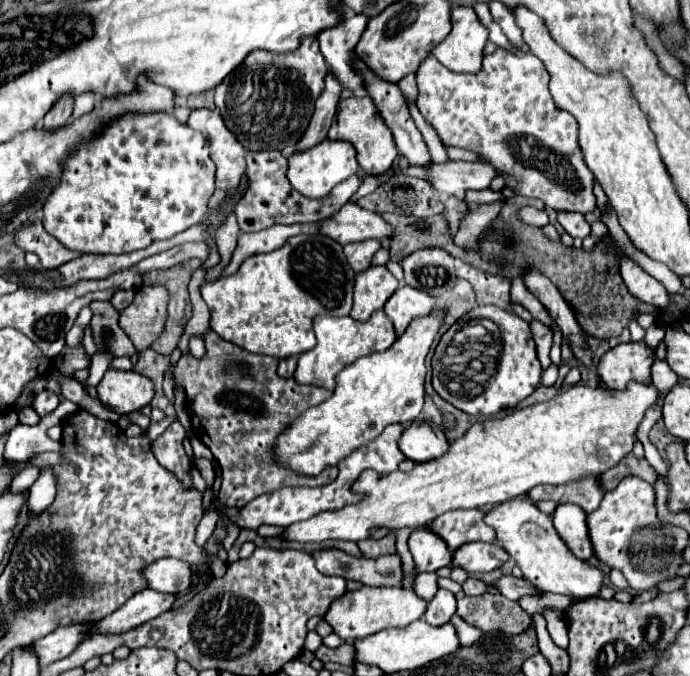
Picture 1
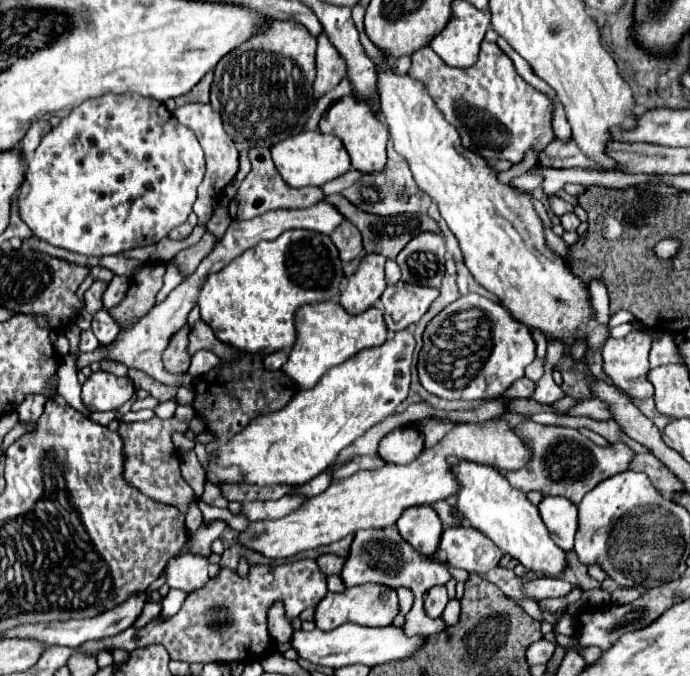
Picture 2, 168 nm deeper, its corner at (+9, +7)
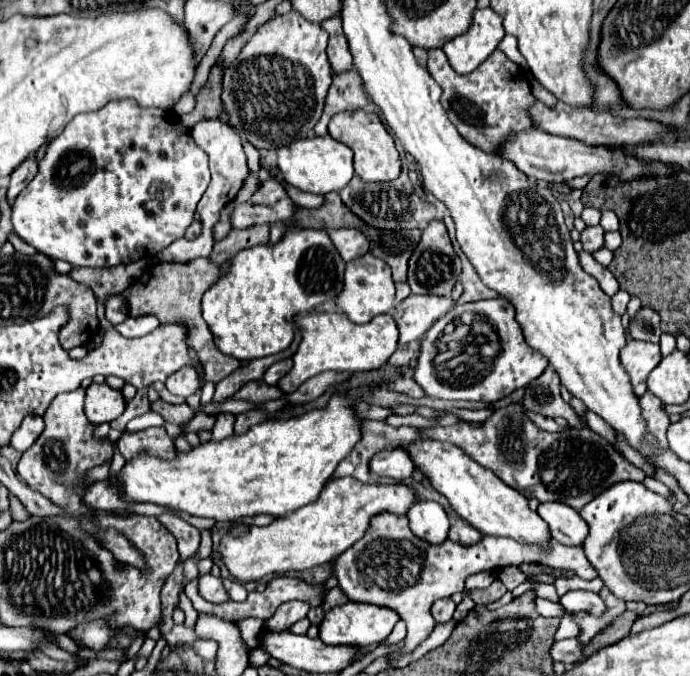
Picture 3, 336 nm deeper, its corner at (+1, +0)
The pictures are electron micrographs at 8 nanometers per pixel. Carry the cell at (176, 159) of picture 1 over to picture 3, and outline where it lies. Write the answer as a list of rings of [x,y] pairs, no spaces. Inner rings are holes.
[[[119,100],[119,102],[109,102],[97,112],[91,114],[79,114],[75,116],[65,130],[47,146],[45,158],[39,162],[39,172],[37,176],[29,182],[29,186],[17,196],[13,204],[13,230],[15,234],[31,244],[37,252],[53,258],[53,260],[65,260],[71,266],[89,266],[89,268],[109,268],[109,266],[119,266],[119,264],[129,264],[133,260],[139,260],[143,256],[155,256],[159,254],[165,246],[175,242],[177,238],[183,238],[187,226],[193,222],[197,202],[201,200],[203,192],[207,190],[209,184],[209,160],[207,154],[193,142],[189,130],[181,126],[177,120],[177,114],[173,110],[157,110],[157,108],[143,108],[137,106],[135,102],[129,100]]]

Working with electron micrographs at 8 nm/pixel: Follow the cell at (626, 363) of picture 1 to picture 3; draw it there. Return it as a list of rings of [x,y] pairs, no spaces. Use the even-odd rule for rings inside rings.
[[[629,340],[627,346],[621,350],[621,364],[629,372],[637,396],[645,394],[647,376],[659,362],[661,362],[661,350],[657,344],[651,342]]]

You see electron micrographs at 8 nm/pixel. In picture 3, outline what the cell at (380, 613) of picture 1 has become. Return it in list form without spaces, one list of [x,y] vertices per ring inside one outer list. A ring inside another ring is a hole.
[[[347,602],[343,606],[331,608],[323,622],[319,624],[319,638],[325,644],[333,646],[369,646],[369,644],[379,644],[383,638],[389,636],[393,626],[397,624],[397,612],[373,604],[357,604],[357,602]]]

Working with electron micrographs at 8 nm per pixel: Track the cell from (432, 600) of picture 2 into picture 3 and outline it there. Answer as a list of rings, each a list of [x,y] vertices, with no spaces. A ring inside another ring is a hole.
[[[441,598],[431,608],[431,614],[433,614],[433,618],[435,618],[437,624],[449,622],[453,618],[453,612],[455,612],[455,602],[451,598]]]

